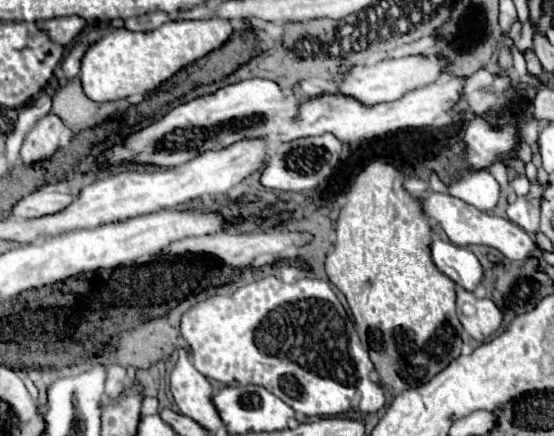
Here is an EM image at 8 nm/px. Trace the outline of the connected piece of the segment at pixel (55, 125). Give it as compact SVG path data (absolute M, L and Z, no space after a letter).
M46 114L34 124L34 128L24 138L22 160L26 164L32 164L36 160L50 158L56 150L69 143L71 138L71 131L62 124L56 114Z

